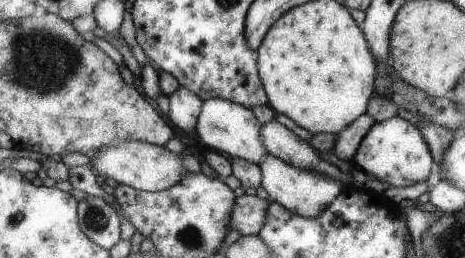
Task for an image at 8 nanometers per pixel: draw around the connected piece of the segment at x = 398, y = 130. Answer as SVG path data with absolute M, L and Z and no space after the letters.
M401 115L376 122L363 139L354 158L354 165L369 177L398 187L426 181L431 174L433 162L435 162L434 154L421 128L405 120Z

